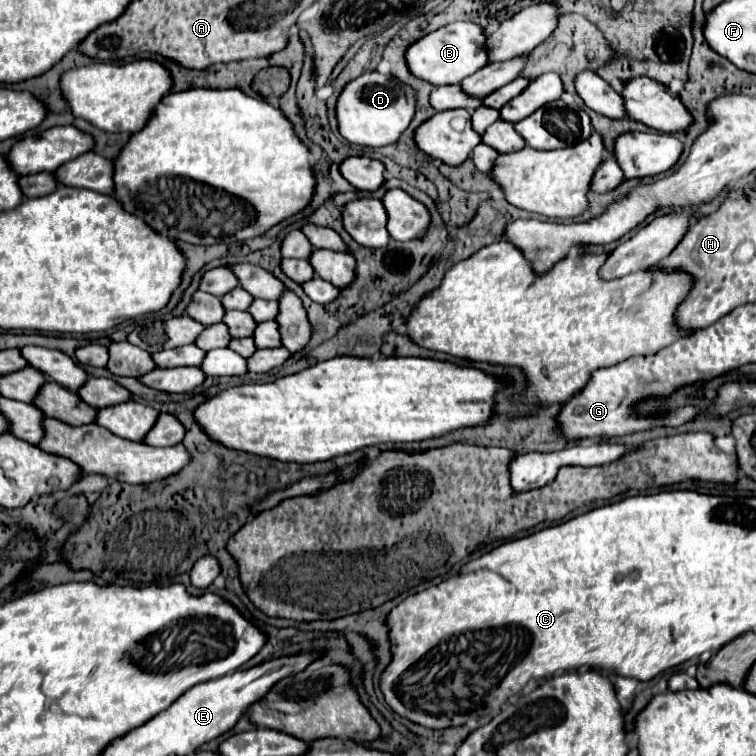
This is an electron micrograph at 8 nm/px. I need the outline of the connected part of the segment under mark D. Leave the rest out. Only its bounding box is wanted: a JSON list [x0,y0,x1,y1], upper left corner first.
[337,71,417,147]

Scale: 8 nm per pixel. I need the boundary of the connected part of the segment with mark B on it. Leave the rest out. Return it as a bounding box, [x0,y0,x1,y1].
[407,23,489,85]

